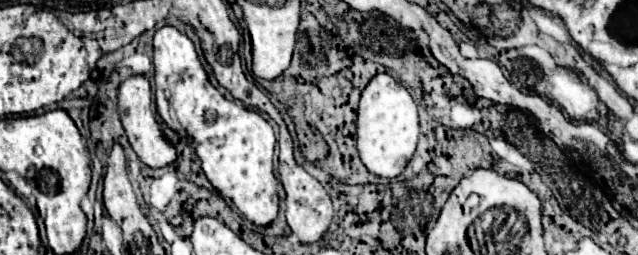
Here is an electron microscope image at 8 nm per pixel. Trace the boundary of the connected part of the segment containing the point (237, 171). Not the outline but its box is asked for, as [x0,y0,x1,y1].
[153,26,278,226]

